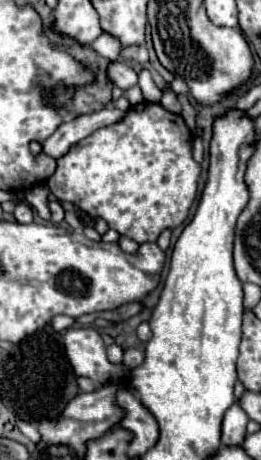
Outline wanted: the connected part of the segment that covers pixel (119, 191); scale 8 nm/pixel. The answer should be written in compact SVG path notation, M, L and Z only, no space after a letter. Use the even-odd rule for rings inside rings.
M141 103L133 105L121 121L97 129L73 145L67 155L59 157L55 173L47 179L47 187L59 201L71 201L85 213L105 219L117 233L145 243L155 241L165 227L175 229L185 221L197 195L199 173L201 165L191 155L191 131L183 119L163 109L161 103Z

